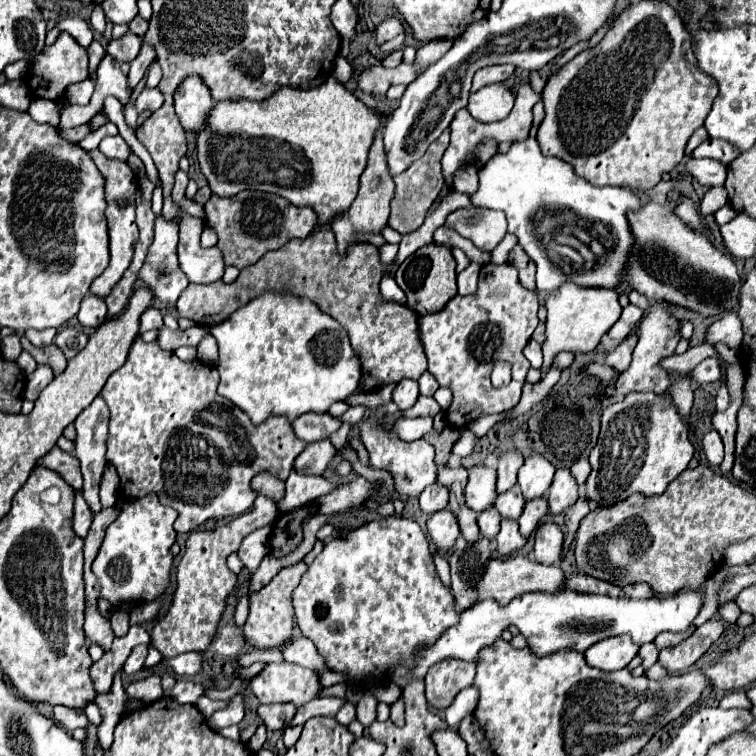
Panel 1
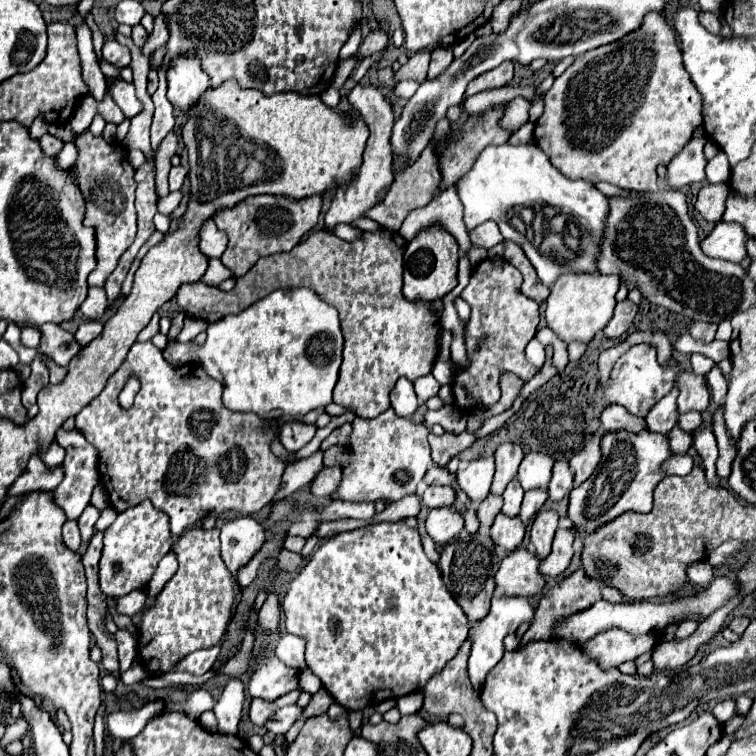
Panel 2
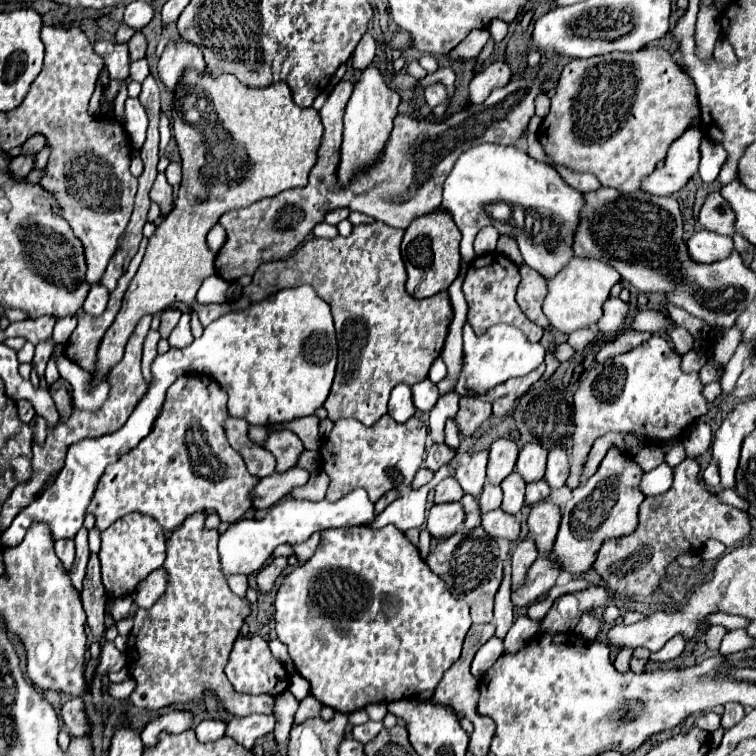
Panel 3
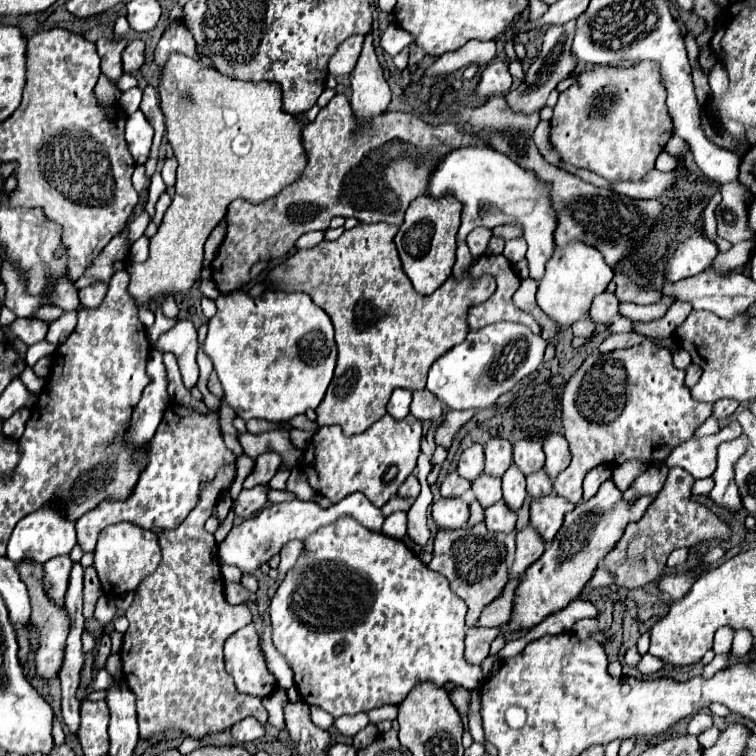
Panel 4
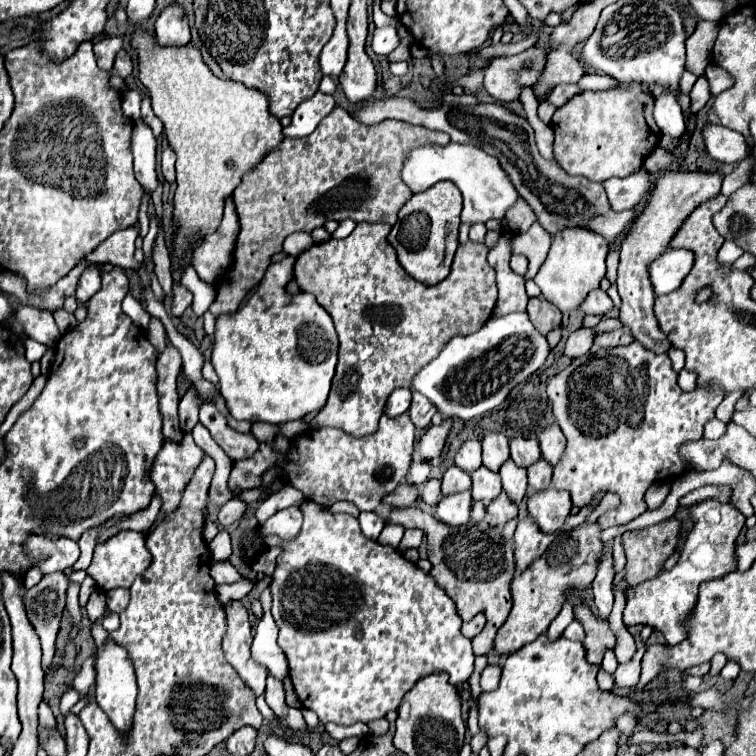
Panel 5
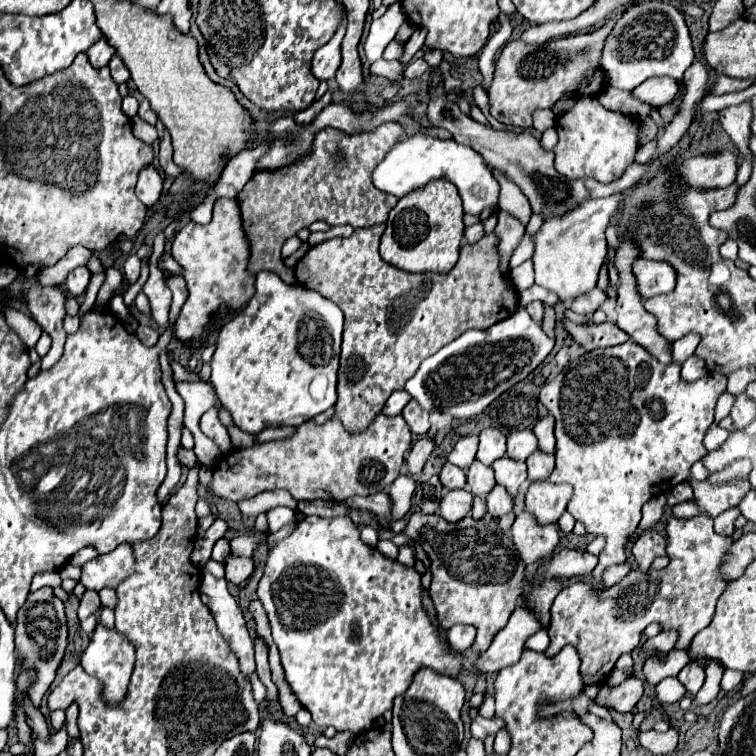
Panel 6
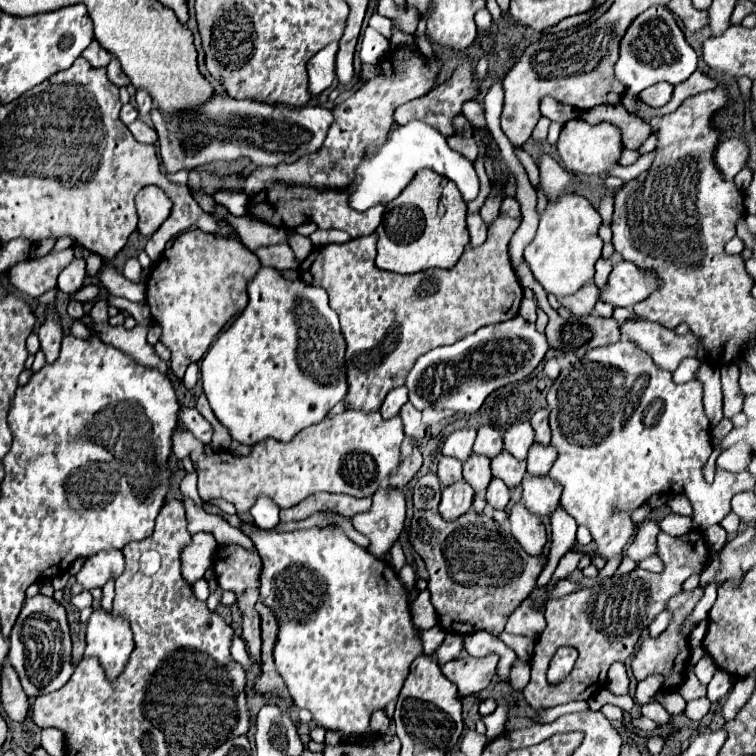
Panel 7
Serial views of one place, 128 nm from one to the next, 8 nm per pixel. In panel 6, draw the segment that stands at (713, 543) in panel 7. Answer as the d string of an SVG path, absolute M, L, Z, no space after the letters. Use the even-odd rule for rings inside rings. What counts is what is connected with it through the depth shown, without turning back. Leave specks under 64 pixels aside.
M732 506L730 510L726 510L726 512L722 512L720 516L716 516L714 518L714 528L716 528L716 532L720 532L720 534L732 534L732 530L734 530L734 520L740 516L740 508L738 506Z

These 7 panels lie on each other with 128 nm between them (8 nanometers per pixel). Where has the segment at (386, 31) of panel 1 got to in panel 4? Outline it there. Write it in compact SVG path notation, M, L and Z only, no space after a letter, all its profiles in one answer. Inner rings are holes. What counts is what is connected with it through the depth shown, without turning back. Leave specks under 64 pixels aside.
M350 36L344 44L340 44L340 48L336 50L336 54L328 62L330 74L332 76L350 74L352 68L356 66L356 62L358 62L358 58L360 58L362 44L364 44L364 36Z

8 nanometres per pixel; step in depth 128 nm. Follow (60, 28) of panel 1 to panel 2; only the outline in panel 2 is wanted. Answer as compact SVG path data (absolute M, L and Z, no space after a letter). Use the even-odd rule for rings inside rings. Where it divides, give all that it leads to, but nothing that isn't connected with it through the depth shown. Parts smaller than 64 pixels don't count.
M80 24L74 30L76 30L76 40L78 40L80 60L82 60L84 82L88 84L90 94L96 100L104 100L104 96L106 96L106 78L104 78L104 74L98 66L98 60L96 60L96 52L94 52L94 44L92 44L92 32L86 24Z

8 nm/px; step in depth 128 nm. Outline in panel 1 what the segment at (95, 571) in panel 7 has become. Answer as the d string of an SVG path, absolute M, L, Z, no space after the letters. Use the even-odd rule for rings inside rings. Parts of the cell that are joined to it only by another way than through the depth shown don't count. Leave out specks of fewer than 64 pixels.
M154 492L124 504L122 516L108 526L100 552L92 562L92 572L100 584L102 598L116 608L124 602L146 604L168 588L174 562L170 546L176 542L176 530L172 524L176 518L178 512L164 506Z

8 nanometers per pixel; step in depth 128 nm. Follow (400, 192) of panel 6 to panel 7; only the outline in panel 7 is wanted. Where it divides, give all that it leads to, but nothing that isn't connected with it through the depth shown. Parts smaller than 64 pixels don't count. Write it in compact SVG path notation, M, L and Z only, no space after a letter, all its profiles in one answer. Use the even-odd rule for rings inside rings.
M412 120L406 126L396 128L390 134L390 138L386 140L386 144L372 158L362 158L362 162L356 170L356 176L348 186L352 208L362 212L374 204L392 202L412 182L412 178L424 168L430 168L430 170L438 172L440 176L446 176L448 180L452 180L458 186L458 190L462 192L464 202L469 203L478 196L480 180L474 170L474 162L468 160L466 156L462 156L460 152L452 150L446 144L446 138L440 132L436 132L432 126L428 126L420 120Z

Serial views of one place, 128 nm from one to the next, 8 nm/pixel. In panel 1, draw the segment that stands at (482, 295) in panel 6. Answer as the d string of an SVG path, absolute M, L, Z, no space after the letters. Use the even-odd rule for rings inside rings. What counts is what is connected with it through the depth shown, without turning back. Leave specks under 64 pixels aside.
M314 230L306 238L290 240L284 248L266 252L256 264L244 268L232 284L226 284L224 280L188 284L180 294L176 308L180 316L196 320L200 326L216 326L264 292L308 298L348 330L352 346L362 356L360 390L376 392L390 382L404 378L418 380L418 376L426 370L424 348L420 348L420 338L416 336L418 314L402 304L380 298L378 284L384 270L386 268L380 262L376 246L358 244L352 248L352 256L348 256L348 260L340 260L334 232Z

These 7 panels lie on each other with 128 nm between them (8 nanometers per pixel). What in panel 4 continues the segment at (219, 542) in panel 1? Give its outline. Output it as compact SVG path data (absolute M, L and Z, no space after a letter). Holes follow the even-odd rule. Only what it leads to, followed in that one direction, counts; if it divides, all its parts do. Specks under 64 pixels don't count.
M218 470L216 478L204 488L204 496L200 496L200 504L186 516L186 520L168 532L160 532L158 542L162 548L162 562L158 564L156 572L140 584L136 590L136 600L126 610L126 618L130 628L124 634L124 644L120 650L124 674L128 676L128 686L136 694L138 704L138 724L140 724L140 738L148 738L154 732L164 728L180 728L188 736L204 738L206 734L230 728L232 724L244 720L246 716L258 718L266 724L268 712L262 706L262 698L248 696L236 692L234 680L224 672L224 642L240 628L252 622L252 612L248 604L232 606L224 596L224 580L220 572L220 558L218 558L218 544L214 534L204 530L204 522L212 516L216 497L221 489L231 487L232 472Z

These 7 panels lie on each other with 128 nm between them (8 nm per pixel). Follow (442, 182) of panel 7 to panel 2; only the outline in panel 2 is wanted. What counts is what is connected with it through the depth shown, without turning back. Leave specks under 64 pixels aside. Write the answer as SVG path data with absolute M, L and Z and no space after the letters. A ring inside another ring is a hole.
M434 226L430 230L420 232L404 252L404 296L408 300L440 300L456 286L458 272L458 244L454 236L446 230Z

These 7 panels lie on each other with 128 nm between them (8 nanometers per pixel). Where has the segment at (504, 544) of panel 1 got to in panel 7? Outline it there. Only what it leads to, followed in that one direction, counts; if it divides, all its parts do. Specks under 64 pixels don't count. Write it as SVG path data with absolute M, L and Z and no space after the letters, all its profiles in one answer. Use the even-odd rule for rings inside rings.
M492 480L492 484L488 486L488 494L486 494L486 502L490 508L494 510L504 510L510 502L510 490L502 484L502 480Z

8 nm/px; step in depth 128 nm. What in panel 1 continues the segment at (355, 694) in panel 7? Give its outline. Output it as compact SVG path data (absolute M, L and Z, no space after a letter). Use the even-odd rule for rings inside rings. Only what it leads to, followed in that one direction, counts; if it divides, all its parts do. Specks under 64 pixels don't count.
M402 516L372 520L352 530L346 538L330 540L308 566L292 594L292 602L298 628L318 646L330 670L346 672L352 684L362 686L374 680L384 680L396 662L410 664L412 652L418 644L437 640L444 628L458 620L454 598L436 574L422 528L414 520Z

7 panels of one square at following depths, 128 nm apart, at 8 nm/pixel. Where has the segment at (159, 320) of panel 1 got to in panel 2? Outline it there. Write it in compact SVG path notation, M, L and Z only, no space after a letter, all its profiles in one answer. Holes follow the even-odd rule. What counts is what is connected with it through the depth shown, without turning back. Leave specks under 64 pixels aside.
M155 313L154 317L156 318L152 318L152 320L148 322L148 326L146 326L146 328L140 332L140 336L138 336L138 340L140 340L140 342L150 340L150 338L152 338L152 336L154 336L154 334L160 330L160 328L158 328L158 320L160 320L161 317L158 313Z

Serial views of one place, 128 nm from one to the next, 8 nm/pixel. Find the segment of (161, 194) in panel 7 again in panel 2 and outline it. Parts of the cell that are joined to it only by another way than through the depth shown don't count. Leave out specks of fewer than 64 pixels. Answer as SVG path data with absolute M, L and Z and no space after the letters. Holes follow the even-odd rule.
M112 78L114 84L110 86L114 102L120 106L120 110L126 114L126 118L136 116L142 110L142 104L136 98L136 90L132 82L126 82L122 78Z

